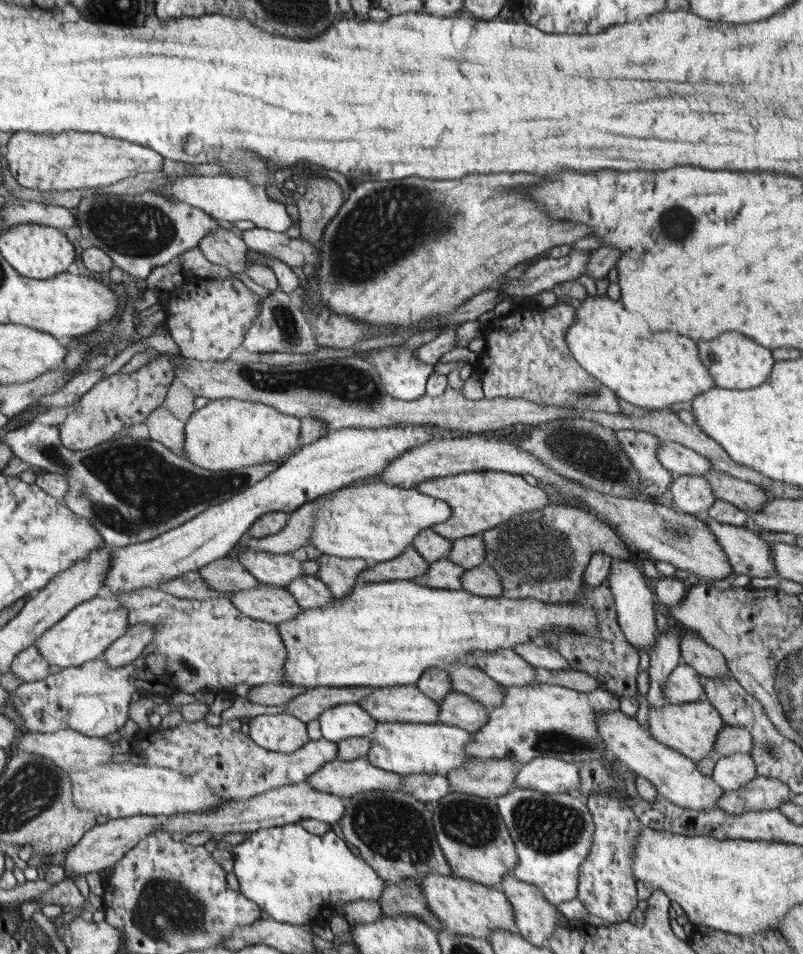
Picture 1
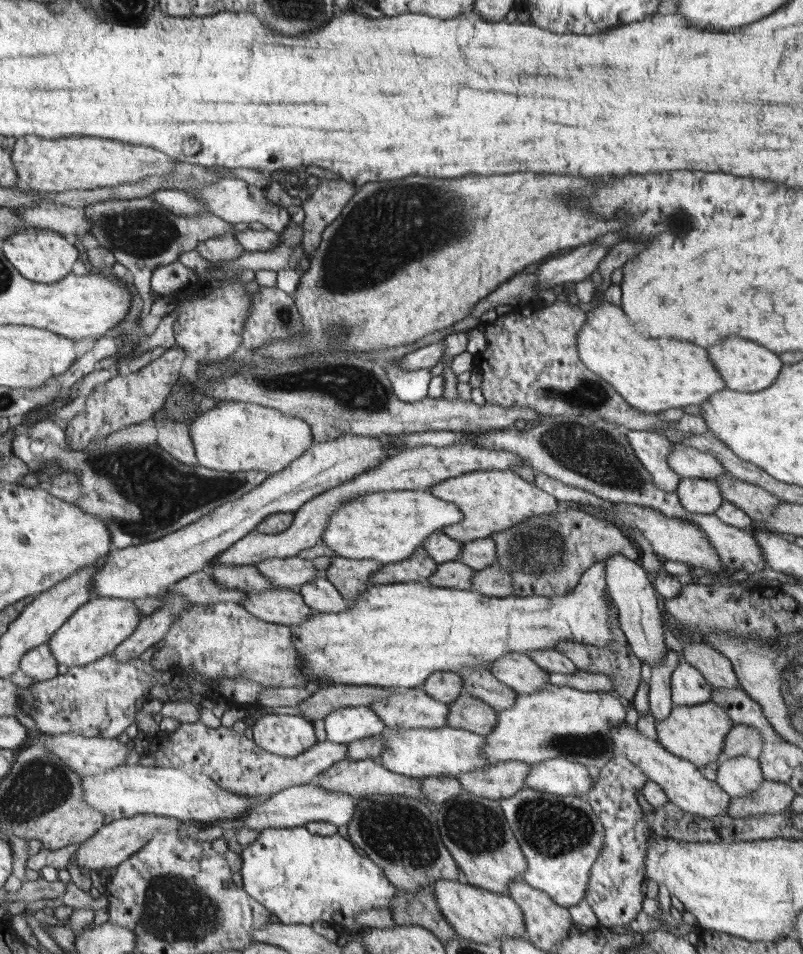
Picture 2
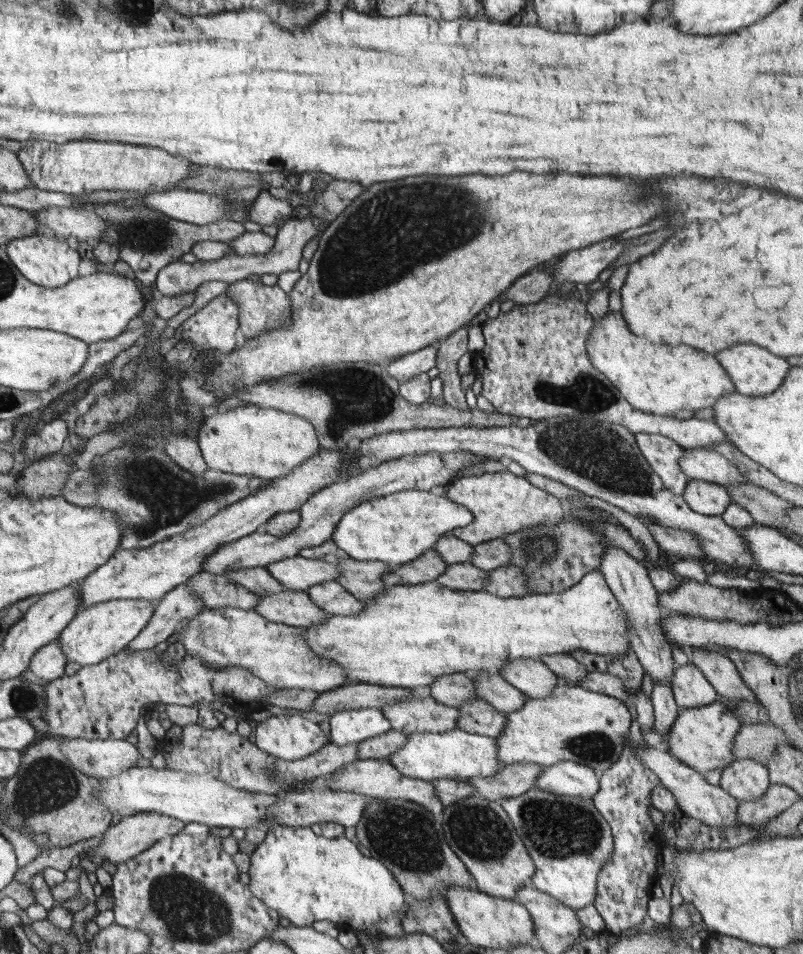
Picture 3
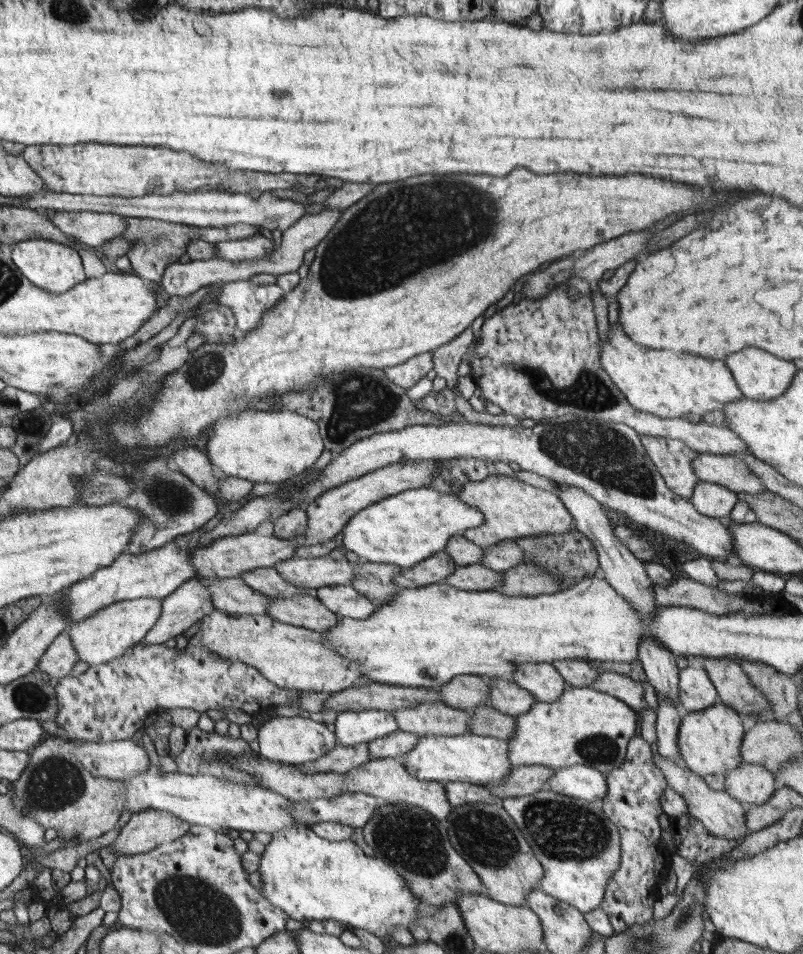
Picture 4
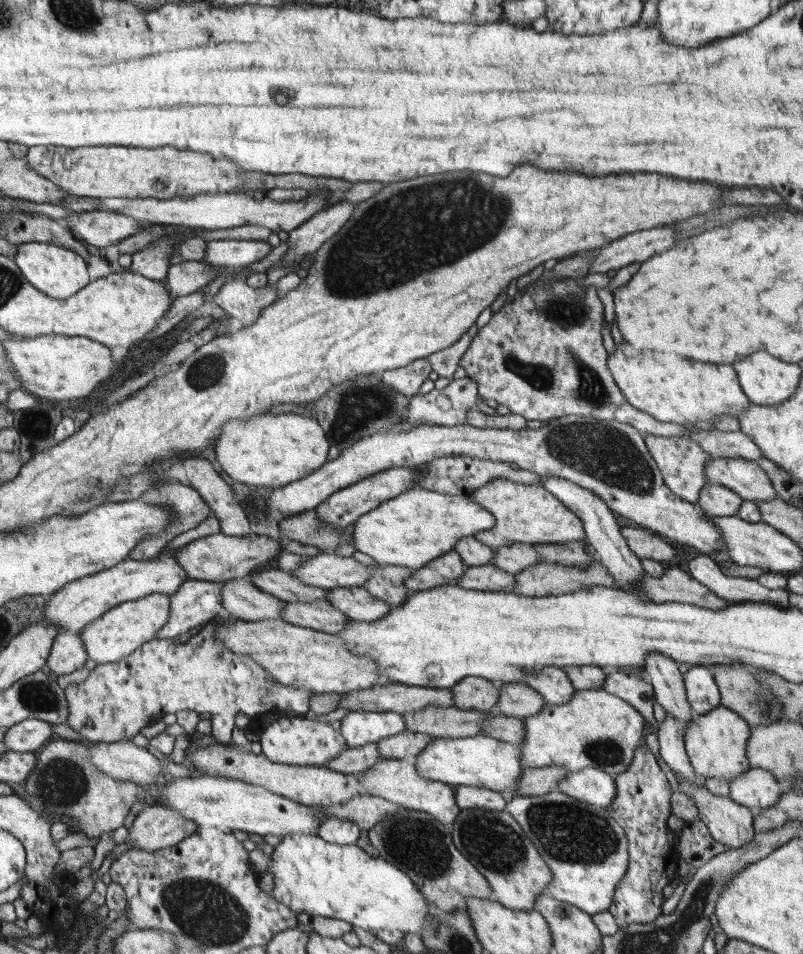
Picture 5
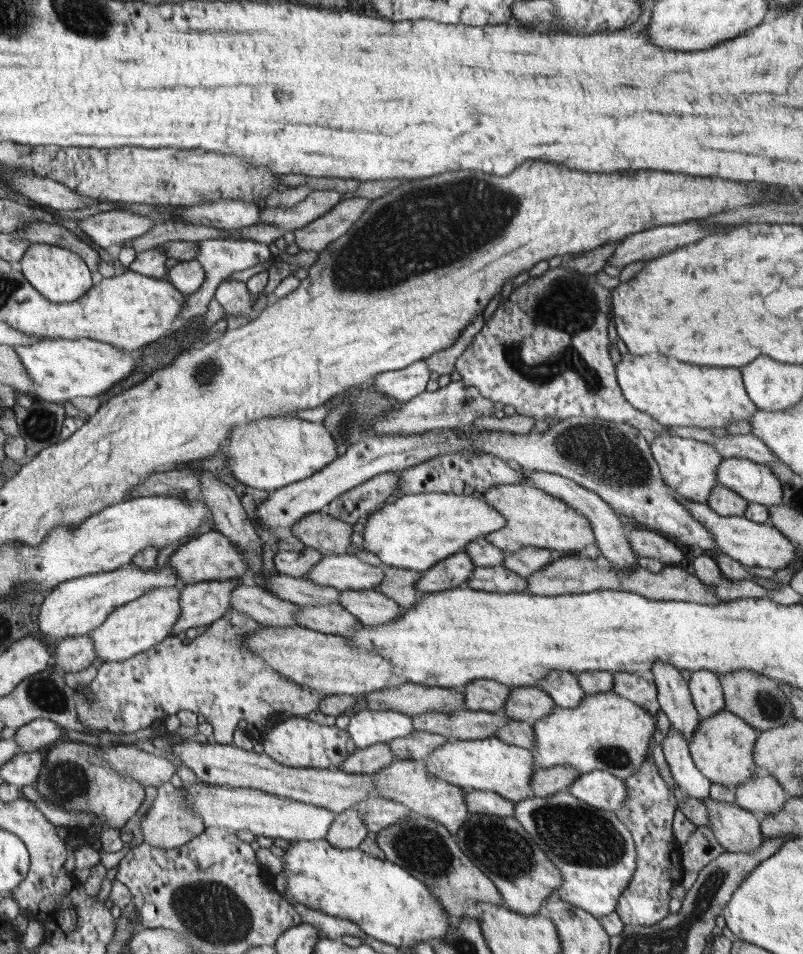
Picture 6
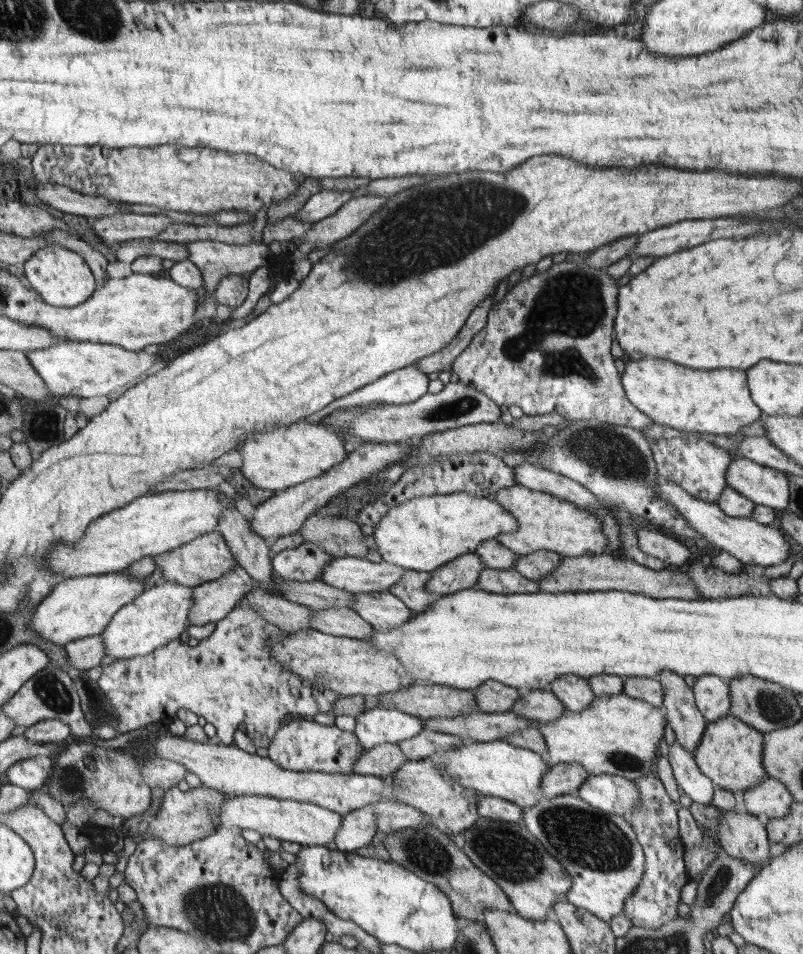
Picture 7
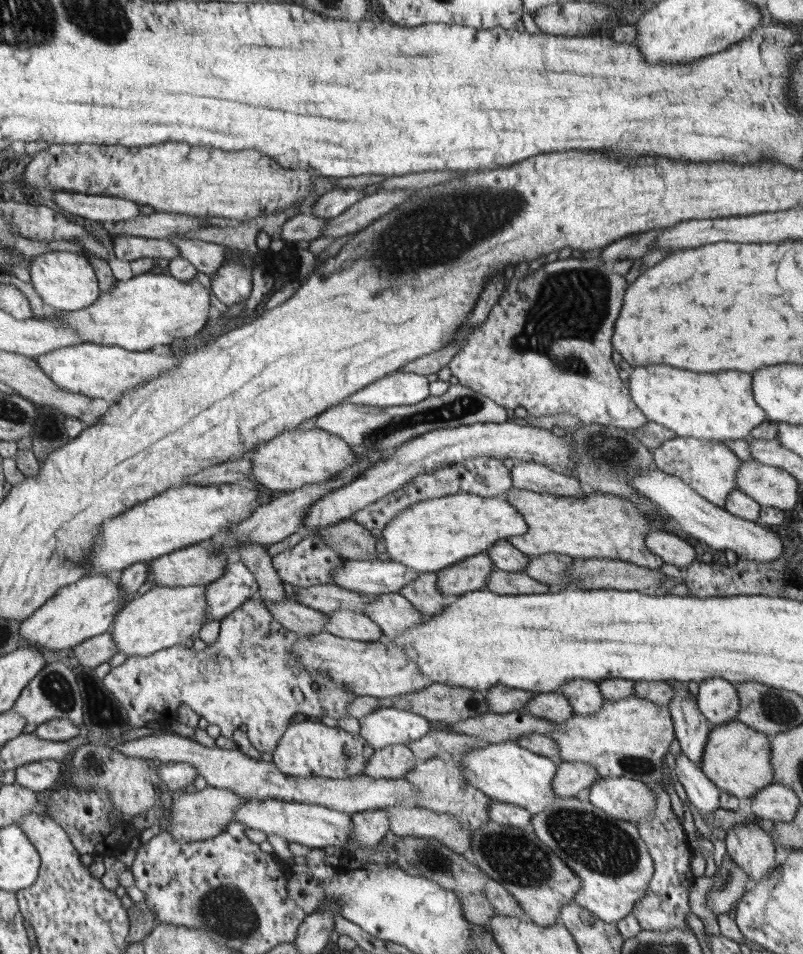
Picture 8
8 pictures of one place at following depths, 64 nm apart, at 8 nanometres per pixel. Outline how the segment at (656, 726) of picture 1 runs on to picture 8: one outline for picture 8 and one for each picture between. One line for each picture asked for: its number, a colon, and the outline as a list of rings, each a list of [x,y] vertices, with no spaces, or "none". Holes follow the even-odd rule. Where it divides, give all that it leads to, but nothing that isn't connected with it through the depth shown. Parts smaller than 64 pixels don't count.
2: [[[705,702],[697,706],[673,706],[671,716],[661,718],[661,720],[655,718],[659,746],[683,760],[689,760],[699,770],[719,760],[719,754],[723,752],[725,736],[731,732],[733,726],[735,722],[731,722],[727,712],[713,702]]]
3: [[[715,700],[713,704],[699,706],[699,708],[683,708],[683,710],[679,708],[679,716],[671,726],[671,732],[663,738],[663,744],[669,748],[669,754],[673,758],[703,774],[715,768],[721,770],[723,766],[729,766],[731,762],[735,762],[735,756],[731,750],[733,750],[735,734],[739,730],[741,730],[739,718],[721,700]]]
4: [[[715,702],[715,706],[699,712],[683,712],[681,726],[677,732],[681,764],[701,778],[707,774],[729,774],[729,770],[735,770],[743,764],[741,738],[745,728],[747,722],[743,720],[743,716],[739,716],[733,708],[725,706],[723,702]]]
5: [[[719,704],[707,714],[693,716],[693,720],[689,720],[685,728],[687,730],[683,732],[683,746],[691,766],[701,778],[723,778],[729,782],[751,768],[747,760],[747,740],[751,726],[737,712]]]
6: [[[723,708],[715,716],[703,718],[699,722],[699,728],[687,746],[691,752],[693,764],[705,778],[709,778],[715,784],[723,784],[723,786],[739,786],[745,780],[751,780],[755,772],[759,772],[753,760],[755,740],[757,740],[757,730],[751,728],[747,722],[743,722],[739,716]]]
7: [[[725,716],[715,722],[707,722],[699,746],[691,752],[699,770],[715,784],[729,792],[745,792],[765,780],[767,770],[763,766],[763,732],[749,728],[735,716]]]
8: [[[729,720],[725,724],[717,724],[709,736],[703,750],[701,772],[721,790],[733,794],[735,798],[755,798],[759,790],[775,782],[773,766],[771,766],[771,746],[769,736],[745,726],[743,722]]]

